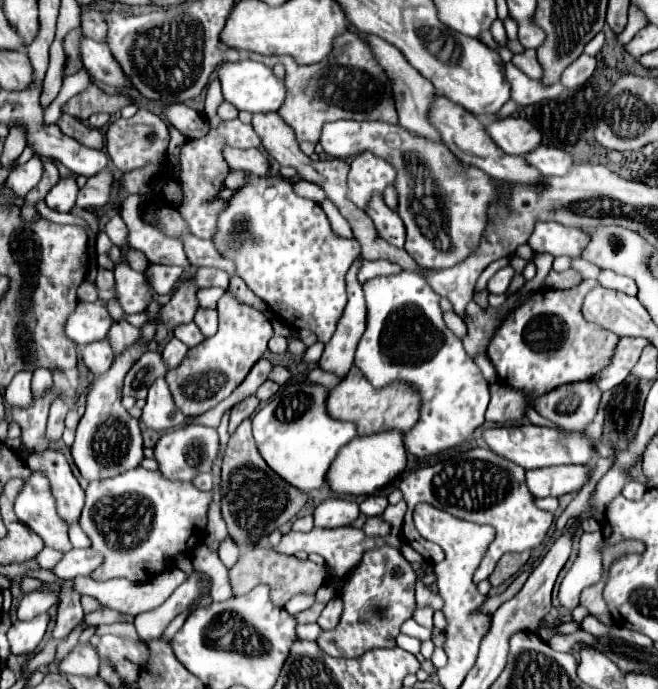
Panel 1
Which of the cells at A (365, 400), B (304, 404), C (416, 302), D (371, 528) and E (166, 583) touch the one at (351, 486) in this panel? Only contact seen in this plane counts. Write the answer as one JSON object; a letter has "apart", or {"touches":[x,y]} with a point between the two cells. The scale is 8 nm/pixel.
{"A":{"touches":[382,430]},"B":{"touches":[336,456]},"C":{"touches":[405,445]},"D":"apart","E":"apart"}

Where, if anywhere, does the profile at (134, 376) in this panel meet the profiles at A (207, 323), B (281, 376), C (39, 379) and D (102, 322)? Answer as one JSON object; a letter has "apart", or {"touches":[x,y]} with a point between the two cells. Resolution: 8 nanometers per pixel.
{"A":"apart","B":"apart","C":"apart","D":"apart"}

